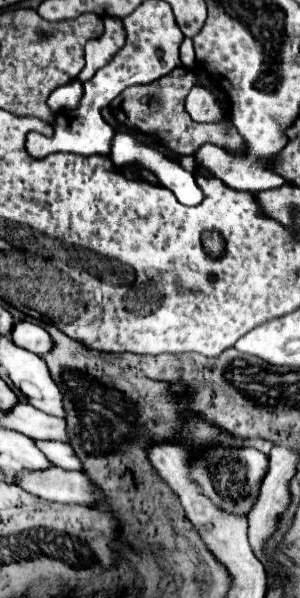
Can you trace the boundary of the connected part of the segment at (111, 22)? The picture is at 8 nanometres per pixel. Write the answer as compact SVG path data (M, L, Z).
M105 18L105 32L101 38L95 38L95 40L89 40L85 44L85 68L83 72L79 74L79 80L85 80L85 78L93 78L93 74L107 66L115 54L119 52L119 48L125 44L125 28L123 28L123 22L121 20L115 20L115 18Z

